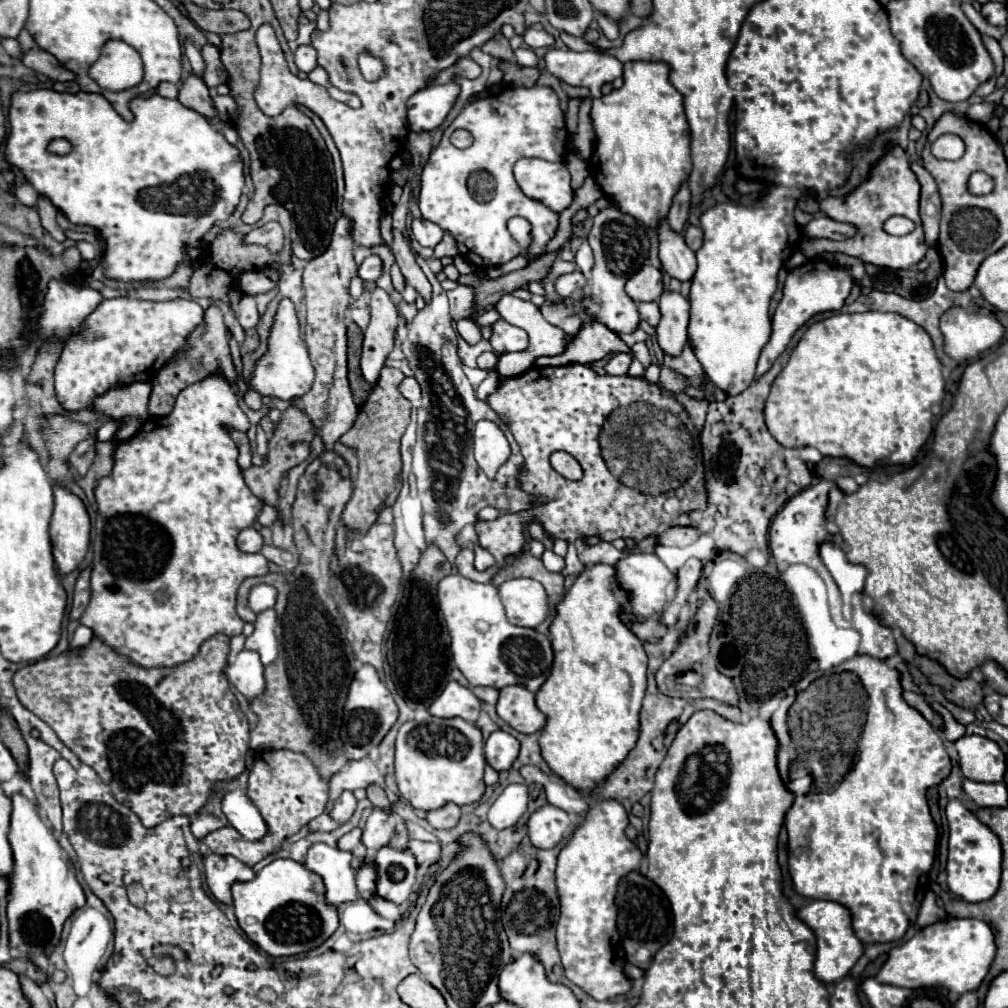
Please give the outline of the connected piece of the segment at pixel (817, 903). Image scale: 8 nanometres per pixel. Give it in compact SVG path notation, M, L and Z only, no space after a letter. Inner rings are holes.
M814 900L810 904L806 904L804 908L800 908L796 912L796 916L814 932L816 936L816 962L814 962L814 974L820 982L830 984L836 980L842 980L852 966L858 962L858 958L864 952L862 942L856 938L854 930L850 928L850 912L836 904L836 902L828 902L828 900Z

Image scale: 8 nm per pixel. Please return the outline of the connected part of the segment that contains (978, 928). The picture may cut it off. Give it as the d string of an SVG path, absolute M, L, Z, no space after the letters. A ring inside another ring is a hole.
M946 918L922 928L914 938L890 950L890 956L876 980L902 988L920 988L942 984L950 992L950 1000L976 990L990 970L996 954L992 928L976 918Z

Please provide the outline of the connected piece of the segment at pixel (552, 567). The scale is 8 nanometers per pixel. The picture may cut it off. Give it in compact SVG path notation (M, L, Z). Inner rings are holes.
M544 550L542 562L544 562L546 570L550 570L550 572L560 572L564 568L564 558L556 556L552 550Z

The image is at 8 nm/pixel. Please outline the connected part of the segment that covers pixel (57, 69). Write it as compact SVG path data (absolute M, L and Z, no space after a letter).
M34 48L34 50L30 50L30 52L24 54L22 62L24 62L24 66L32 68L34 72L44 74L44 76L56 80L56 82L74 82L76 80L76 74L70 72L70 70L66 70L66 68L62 68L58 64L58 60L52 54L48 54L46 50Z

